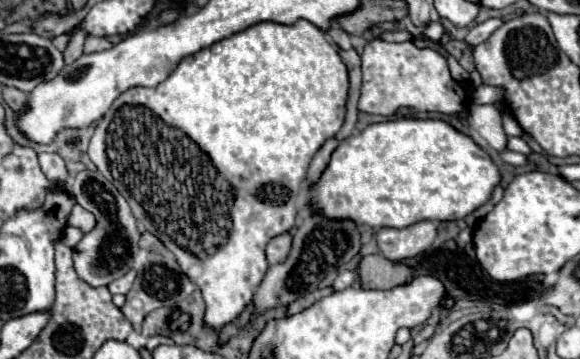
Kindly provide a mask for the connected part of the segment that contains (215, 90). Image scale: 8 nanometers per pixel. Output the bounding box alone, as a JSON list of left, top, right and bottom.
[89,19,349,329]

